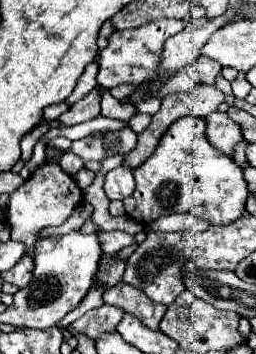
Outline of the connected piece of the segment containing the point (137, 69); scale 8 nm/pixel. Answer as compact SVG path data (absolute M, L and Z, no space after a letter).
M157 19L153 23L145 23L135 29L125 29L125 31L115 31L109 37L109 45L99 53L99 73L97 73L97 83L101 83L103 89L117 87L121 83L129 83L133 87L139 87L141 83L151 83L153 79L159 77L159 61L161 61L161 51L163 43L179 33L185 27L183 21L177 19Z

